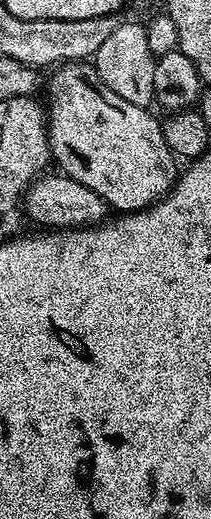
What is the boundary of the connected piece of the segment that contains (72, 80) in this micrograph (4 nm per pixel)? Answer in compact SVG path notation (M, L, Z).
M89 60L59 64L51 73L54 74L46 85L50 94L44 100L44 105L48 110L50 156L53 164L58 164L59 166L55 166L65 176L76 179L76 183L92 187L92 191L103 197L111 210L118 209L114 211L119 214L145 209L165 197L176 180L176 156L165 142L162 121L154 118L149 113L149 108L120 99L116 91L112 91L102 82Z

